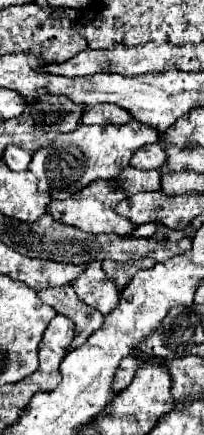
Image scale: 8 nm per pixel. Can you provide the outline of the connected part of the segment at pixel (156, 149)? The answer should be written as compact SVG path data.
M159 142L151 144L149 148L141 148L141 152L133 154L131 160L131 166L141 170L161 170L165 164L167 164L167 154Z

